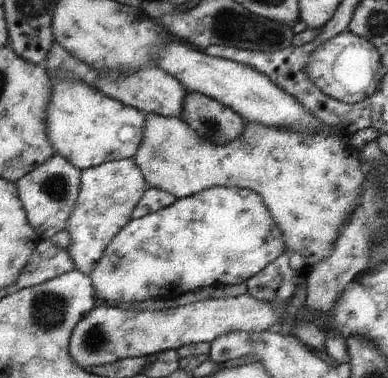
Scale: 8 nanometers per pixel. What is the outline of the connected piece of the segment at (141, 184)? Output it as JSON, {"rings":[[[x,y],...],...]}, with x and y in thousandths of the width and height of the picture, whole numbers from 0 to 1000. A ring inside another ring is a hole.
{"rings":[[[343,418],[284,426],[209,450],[206,508],[196,550],[186,556],[168,614],[180,624],[180,651],[170,659],[196,714],[229,728],[268,677],[268,659],[322,593],[379,500],[379,481]],[[309,508],[325,508],[325,529],[299,529]]]}

